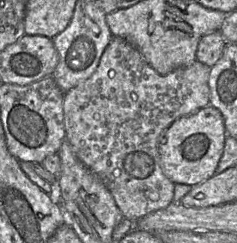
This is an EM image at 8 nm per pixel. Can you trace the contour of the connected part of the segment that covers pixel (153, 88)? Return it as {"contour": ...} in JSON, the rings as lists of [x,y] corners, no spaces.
{"contour":[[[113,36],[95,72],[65,93],[65,139],[76,158],[105,184],[124,216],[123,219],[135,222],[173,203],[174,183],[162,170],[158,156],[158,140],[175,120],[209,105],[209,75],[210,67],[198,60],[161,75],[145,61],[136,47],[123,38]]]}

